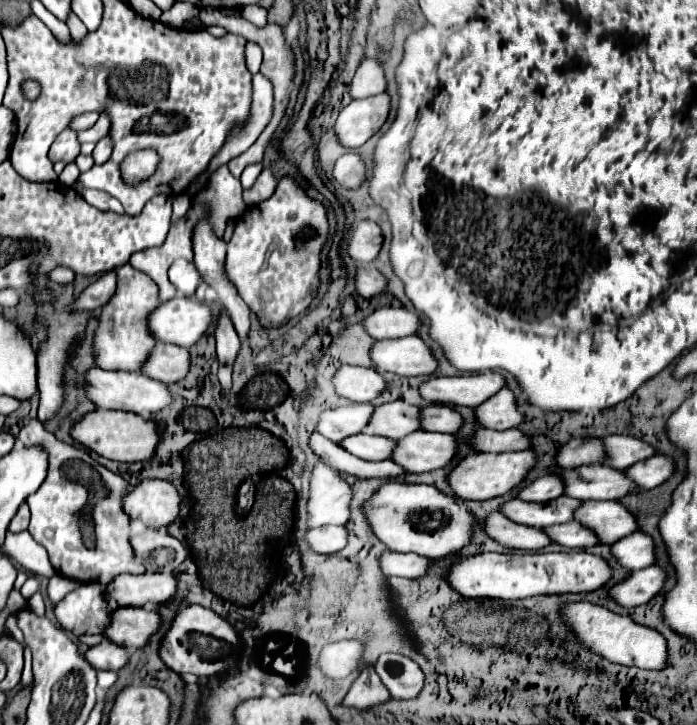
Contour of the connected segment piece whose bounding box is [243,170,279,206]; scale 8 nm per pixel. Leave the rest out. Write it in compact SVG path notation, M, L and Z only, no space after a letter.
M263 170L257 178L257 182L253 184L251 190L245 190L243 192L243 200L247 206L253 206L253 204L259 204L263 200L267 200L273 192L275 192L275 186L277 186L277 178L273 176L271 170Z

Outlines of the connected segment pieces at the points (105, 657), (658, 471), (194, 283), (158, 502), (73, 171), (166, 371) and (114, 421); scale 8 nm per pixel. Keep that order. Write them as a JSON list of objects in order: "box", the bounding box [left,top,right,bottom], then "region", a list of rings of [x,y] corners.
[{"box":[83,642,127,672],"region":[[[99,642],[97,646],[89,648],[83,658],[95,668],[95,670],[113,670],[117,672],[123,662],[127,662],[127,652],[121,646],[115,646],[113,642]]]},{"box":[623,456,675,490],"region":[[[651,456],[651,458],[645,458],[641,462],[635,462],[633,466],[625,468],[623,472],[639,488],[651,490],[651,488],[663,484],[673,474],[673,470],[675,470],[675,464],[673,464],[671,458],[667,458],[667,456]]]},{"box":[169,262,201,296],"region":[[[175,262],[169,270],[169,282],[177,288],[179,296],[191,296],[201,284],[201,278],[191,262]]]},{"box":[123,480,181,528],"region":[[[141,480],[123,496],[123,512],[135,520],[143,520],[147,526],[163,528],[179,518],[181,496],[175,486],[165,480]]]},{"box":[59,164,79,186],"region":[[[67,164],[67,166],[63,168],[63,172],[59,174],[59,182],[65,184],[65,186],[67,186],[67,184],[71,186],[77,178],[79,178],[79,170],[77,170],[75,164]]]},{"box":[143,342,189,382],"region":[[[159,342],[143,364],[143,374],[157,382],[177,382],[185,378],[189,370],[189,350],[173,344]]]},{"box":[69,410,159,462],"region":[[[93,410],[83,414],[69,430],[71,438],[79,442],[81,446],[97,452],[103,458],[117,460],[117,462],[137,462],[147,460],[153,456],[157,444],[159,444],[159,432],[155,430],[153,420],[143,418],[139,414],[131,412],[119,412],[119,410]]]}]

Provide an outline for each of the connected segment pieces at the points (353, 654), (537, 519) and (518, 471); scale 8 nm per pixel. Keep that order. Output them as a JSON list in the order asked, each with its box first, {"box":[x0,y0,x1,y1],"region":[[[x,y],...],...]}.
[{"box":[319,640,363,678],"region":[[[341,640],[341,642],[333,642],[327,644],[321,654],[319,654],[319,668],[327,678],[345,678],[349,676],[353,670],[359,670],[359,658],[363,652],[363,644],[359,640]]]},{"box":[499,496,581,528],"region":[[[559,496],[545,504],[523,502],[513,498],[505,502],[499,512],[515,524],[523,524],[531,528],[547,528],[553,524],[563,524],[573,520],[573,512],[579,508],[579,504],[581,504],[579,500],[567,496]]]},{"box":[447,452,535,500],"region":[[[501,452],[501,454],[469,454],[457,462],[457,466],[447,474],[449,488],[461,500],[487,500],[501,496],[517,486],[527,472],[535,466],[535,452]]]}]

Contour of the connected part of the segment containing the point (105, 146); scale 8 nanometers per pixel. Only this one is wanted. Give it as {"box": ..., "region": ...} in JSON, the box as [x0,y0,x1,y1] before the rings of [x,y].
{"box":[92,136,111,164],"region":[[[105,136],[101,143],[96,144],[92,157],[95,164],[105,164],[109,160],[109,154],[111,154],[111,138]]]}

